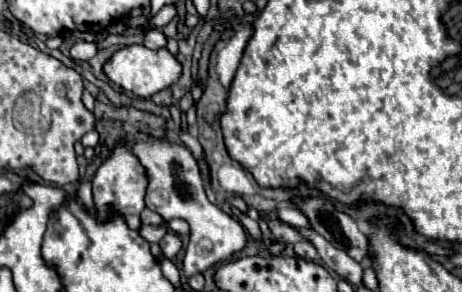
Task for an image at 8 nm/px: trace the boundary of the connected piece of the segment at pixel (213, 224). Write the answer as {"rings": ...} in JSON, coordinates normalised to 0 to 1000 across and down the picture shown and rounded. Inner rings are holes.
{"rings":[[[294,479],[286,500],[290,527],[316,568],[316,589],[325,596],[325,630],[316,651],[316,705],[346,733],[355,753],[398,747],[411,767],[411,829],[403,849],[403,877],[394,890],[394,925],[403,945],[420,945],[429,932],[450,925],[476,890],[498,884],[502,870],[519,863],[532,836],[528,781],[515,753],[506,753],[498,733],[481,726],[472,705],[455,699],[446,678],[442,623],[433,603],[429,555],[420,548],[416,521],[398,500],[368,493],[368,486],[303,486]],[[437,829],[450,829],[450,856],[437,849]]]}

